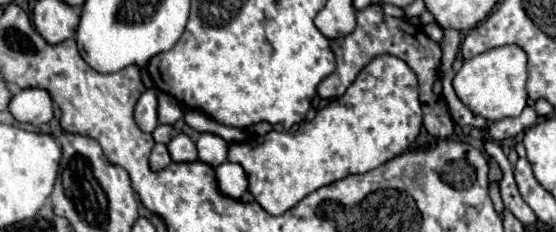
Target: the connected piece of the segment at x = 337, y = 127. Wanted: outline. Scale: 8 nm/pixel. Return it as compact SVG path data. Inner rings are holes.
M379 55L357 75L347 93L317 111L313 121L295 133L271 131L263 139L231 143L227 159L245 169L257 203L271 215L283 215L315 189L347 175L367 173L407 151L421 131L421 121L413 69L399 57Z

